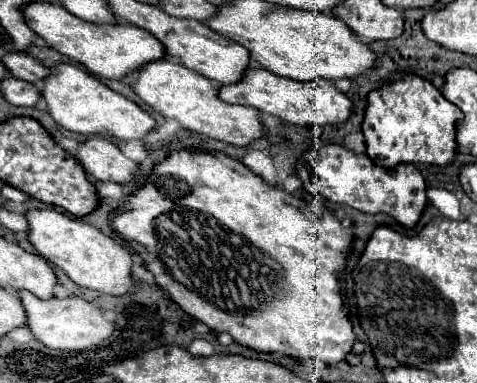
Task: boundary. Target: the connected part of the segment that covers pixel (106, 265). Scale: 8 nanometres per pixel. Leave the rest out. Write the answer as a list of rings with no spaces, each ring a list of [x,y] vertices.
[[[33,209],[27,213],[27,221],[31,227],[29,241],[39,251],[39,255],[61,267],[63,273],[71,277],[77,285],[107,295],[125,295],[133,289],[131,253],[111,237],[103,235],[99,229],[79,219],[67,217],[65,213],[59,213],[55,209]]]

